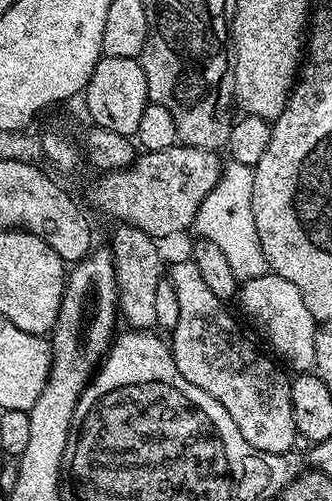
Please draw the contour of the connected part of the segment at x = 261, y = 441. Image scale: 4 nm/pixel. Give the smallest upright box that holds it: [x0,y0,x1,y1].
[167,261,299,454]

